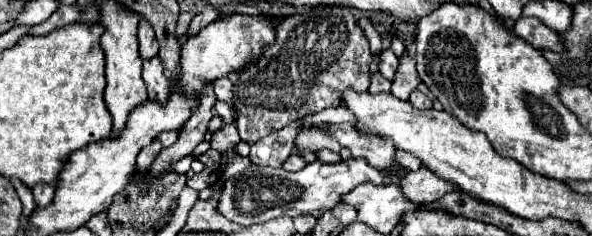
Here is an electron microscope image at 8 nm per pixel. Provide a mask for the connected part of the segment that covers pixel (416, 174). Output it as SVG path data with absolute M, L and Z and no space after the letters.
M420 167L418 171L410 171L400 185L404 195L408 195L408 199L414 203L432 203L438 201L442 195L460 189L454 183L446 183L444 187L444 179L440 179L436 173L428 171L426 167Z

